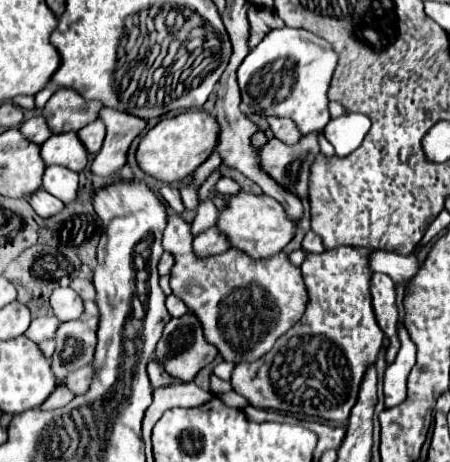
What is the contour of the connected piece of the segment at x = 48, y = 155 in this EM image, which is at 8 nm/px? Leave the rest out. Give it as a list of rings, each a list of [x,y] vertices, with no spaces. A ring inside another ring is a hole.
[[[61,133],[51,135],[41,145],[41,157],[47,165],[63,165],[71,171],[83,171],[89,163],[87,149],[79,141],[77,133]]]

